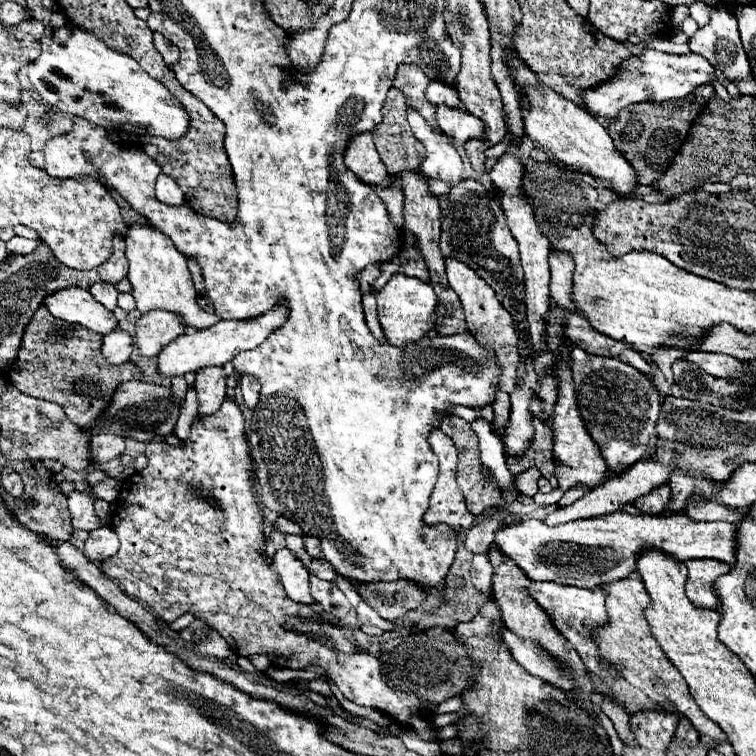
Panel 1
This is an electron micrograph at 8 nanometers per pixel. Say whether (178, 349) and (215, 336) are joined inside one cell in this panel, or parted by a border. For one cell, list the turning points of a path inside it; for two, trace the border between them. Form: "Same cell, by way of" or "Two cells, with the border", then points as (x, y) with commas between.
Same cell, by way of (196, 348)

